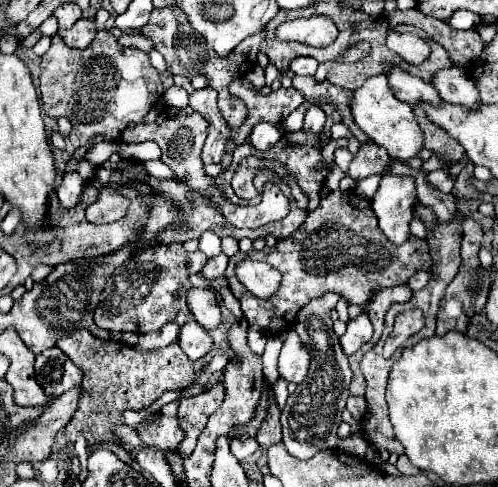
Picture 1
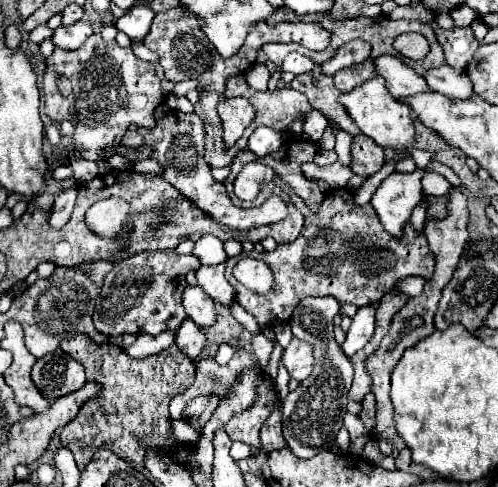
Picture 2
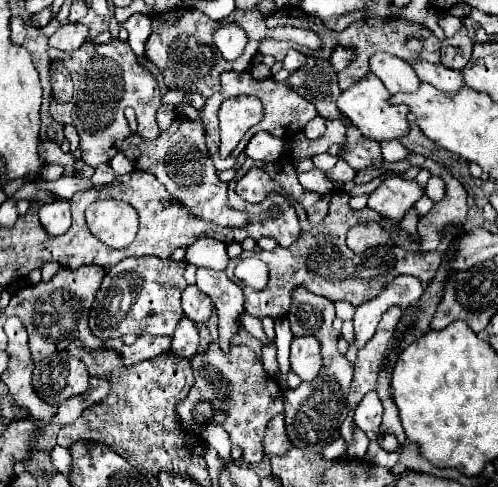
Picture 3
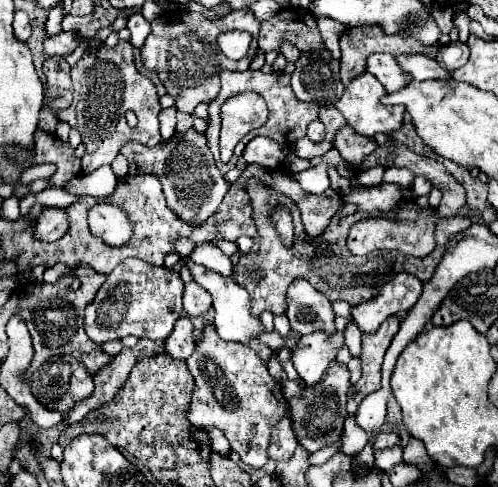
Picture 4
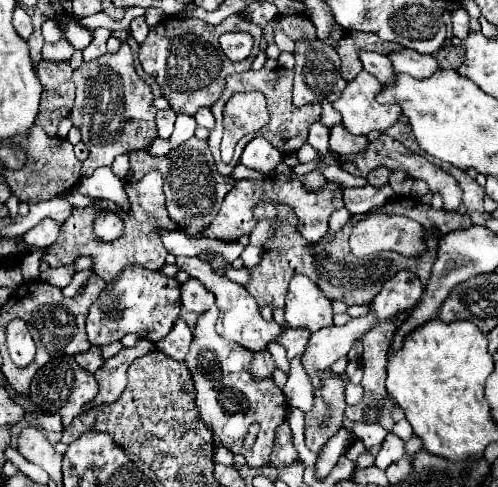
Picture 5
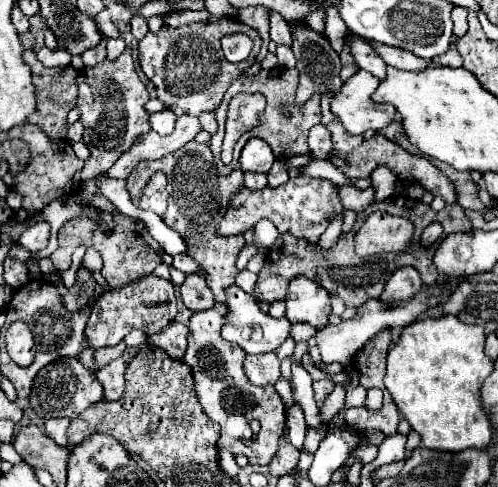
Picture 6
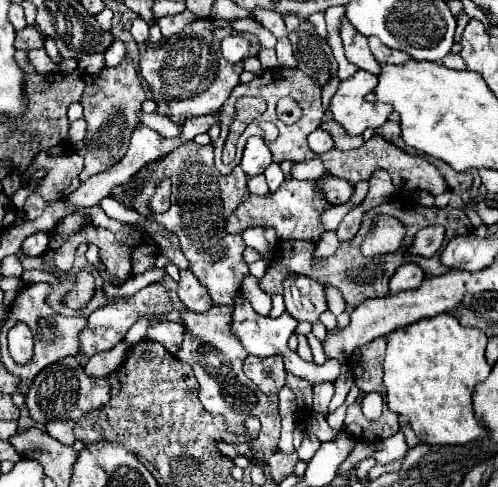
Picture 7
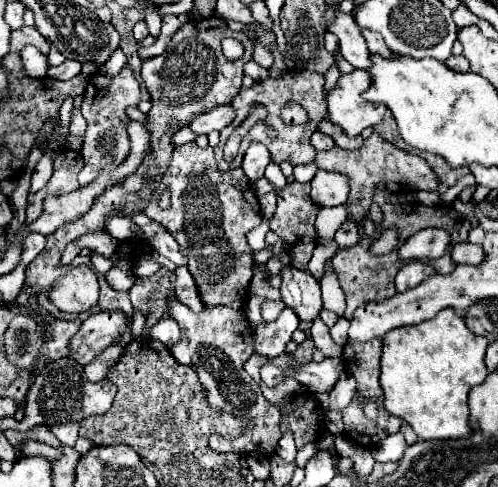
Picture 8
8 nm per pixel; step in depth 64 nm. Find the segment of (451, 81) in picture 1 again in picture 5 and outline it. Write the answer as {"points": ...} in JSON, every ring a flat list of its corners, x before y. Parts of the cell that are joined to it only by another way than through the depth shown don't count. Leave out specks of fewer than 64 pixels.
{"points":[[402,50,402,52,392,52,388,54,396,72,410,74,414,78,426,78,432,76,438,68,438,62,434,60,432,54,416,54,414,50]]}

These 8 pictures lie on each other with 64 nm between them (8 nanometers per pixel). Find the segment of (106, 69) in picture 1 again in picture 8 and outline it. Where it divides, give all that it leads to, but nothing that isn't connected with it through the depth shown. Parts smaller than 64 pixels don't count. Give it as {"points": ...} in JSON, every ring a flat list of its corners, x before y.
{"points":[[126,64,120,74,108,76,108,84,104,88,96,88,94,84,88,84,82,100,82,116,88,120,88,130,84,134,84,146,82,146,82,158,84,168,78,174,80,186,90,184,102,170,112,170,124,160,130,148,130,138,126,132,126,126,130,124,130,118,126,110,130,106,138,106,140,102,140,84,134,78,130,66]]}

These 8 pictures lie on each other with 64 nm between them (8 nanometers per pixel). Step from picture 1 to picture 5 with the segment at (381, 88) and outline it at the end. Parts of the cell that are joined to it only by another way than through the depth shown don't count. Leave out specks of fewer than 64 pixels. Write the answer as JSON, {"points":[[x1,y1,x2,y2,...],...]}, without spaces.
{"points":[[362,70,354,80,350,80,342,92,342,96,334,102,334,108,342,114,342,124,348,128,352,134,368,134,372,130,386,132,390,126,394,126,402,114,402,110,396,104,378,104,376,96,380,94,382,84,372,76,370,72]]}

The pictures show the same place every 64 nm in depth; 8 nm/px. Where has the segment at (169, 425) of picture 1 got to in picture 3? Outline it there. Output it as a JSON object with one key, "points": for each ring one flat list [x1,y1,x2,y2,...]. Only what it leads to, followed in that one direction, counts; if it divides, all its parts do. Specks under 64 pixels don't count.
{"points":[[212,344,204,356,194,356,190,362,194,368,196,382,190,388,188,396,176,404,180,422,186,422,182,424,182,430,188,434,200,436,200,426,194,424,192,420,192,408,200,400,210,400,214,404,214,410,228,412,224,430,230,434,232,444,242,448,244,460,250,464,260,462,264,458,264,450,262,450,264,428,272,416,284,410,284,398,276,378,270,378,266,374,260,358,248,346,230,346,230,356,224,356,220,352,220,346]]}

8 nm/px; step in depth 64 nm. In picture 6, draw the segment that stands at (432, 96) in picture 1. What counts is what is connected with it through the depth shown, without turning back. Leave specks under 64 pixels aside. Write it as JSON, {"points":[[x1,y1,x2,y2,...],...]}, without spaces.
{"points":[[354,38,352,42,352,56,356,60,356,64,362,70,368,70,370,74,374,74,378,80,386,78,386,62,382,60,382,56,378,56,378,52,374,52,372,46,368,46,362,38]]}

